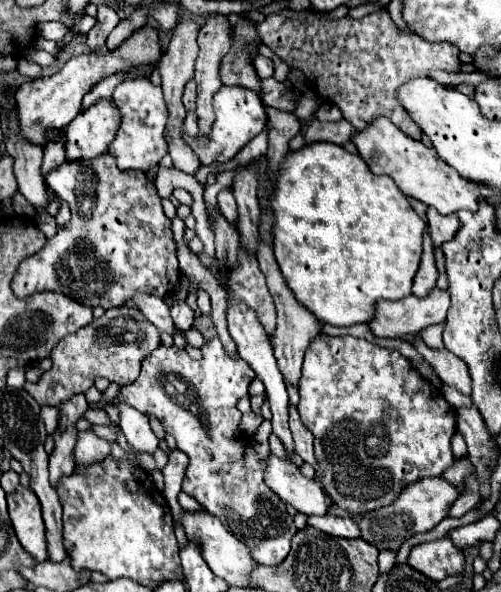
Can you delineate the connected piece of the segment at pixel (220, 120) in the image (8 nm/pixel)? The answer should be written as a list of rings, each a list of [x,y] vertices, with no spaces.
[[[222,86],[214,94],[214,112],[216,112],[216,122],[214,122],[210,138],[206,138],[206,136],[198,136],[198,138],[186,136],[186,142],[190,144],[190,148],[196,152],[196,156],[200,158],[200,162],[204,166],[212,164],[212,162],[228,162],[228,160],[232,160],[266,126],[264,104],[262,104],[260,96],[254,90],[248,90],[248,88]]]

